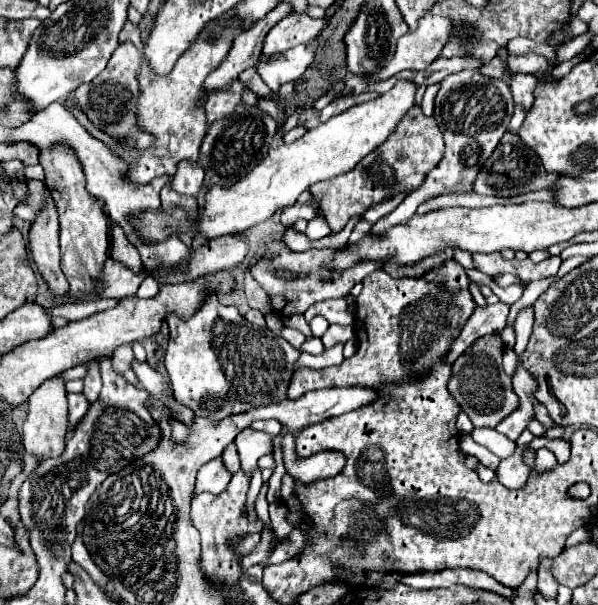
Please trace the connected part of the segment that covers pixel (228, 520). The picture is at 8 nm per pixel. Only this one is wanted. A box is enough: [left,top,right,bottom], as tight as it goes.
[192,471,264,587]

